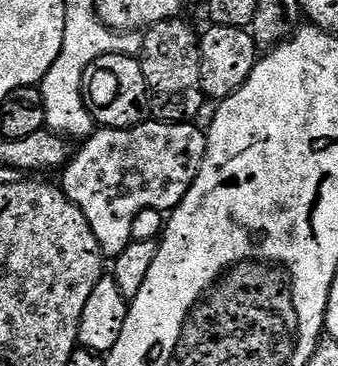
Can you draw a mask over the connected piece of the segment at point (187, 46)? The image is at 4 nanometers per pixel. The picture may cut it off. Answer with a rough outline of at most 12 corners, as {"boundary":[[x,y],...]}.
{"boundary":[[183,18],[150,25],[141,63],[160,124],[196,119],[200,37]]}

